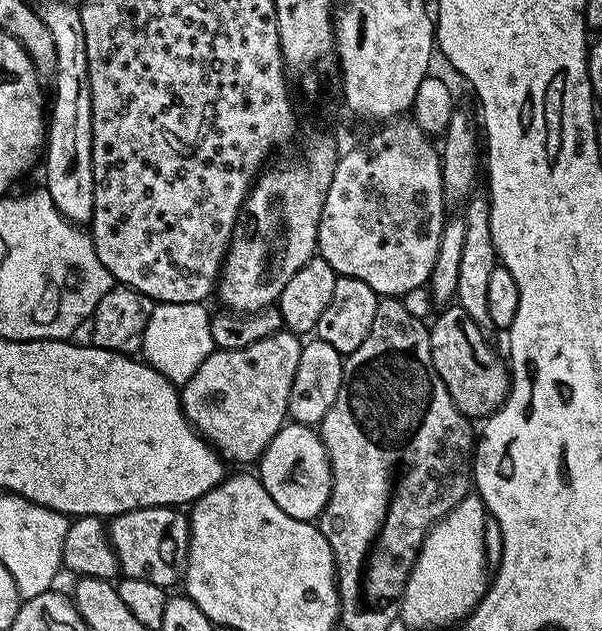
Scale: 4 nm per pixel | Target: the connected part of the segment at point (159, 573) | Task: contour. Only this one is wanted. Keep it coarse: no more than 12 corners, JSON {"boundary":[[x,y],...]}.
{"boundary":[[127,510],[107,523],[120,574],[165,588],[188,564],[189,515]]}

